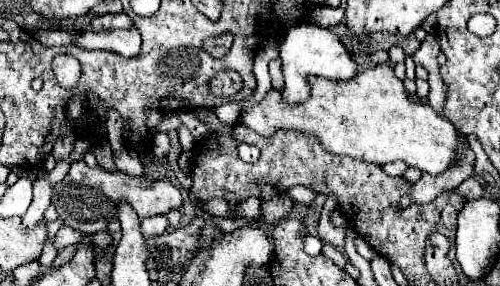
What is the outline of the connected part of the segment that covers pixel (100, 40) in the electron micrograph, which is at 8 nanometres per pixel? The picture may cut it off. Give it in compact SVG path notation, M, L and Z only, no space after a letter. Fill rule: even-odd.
M136 28L130 30L106 30L106 32L82 32L74 46L84 50L108 50L124 58L138 56L142 38Z

